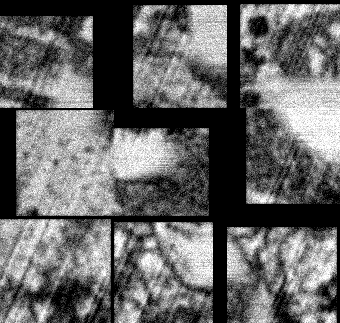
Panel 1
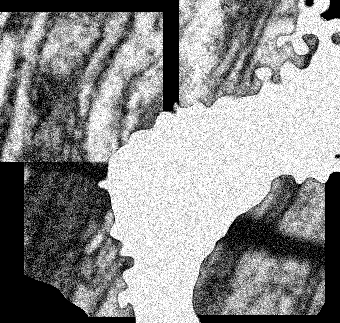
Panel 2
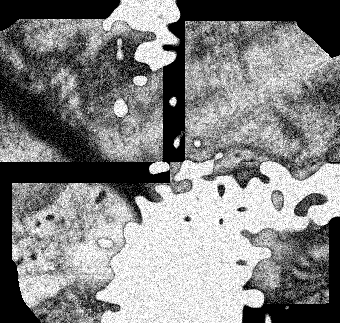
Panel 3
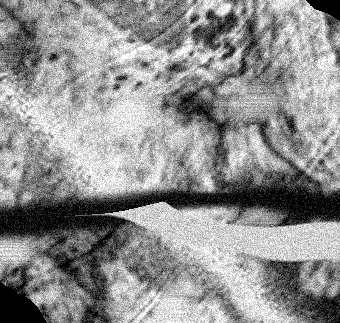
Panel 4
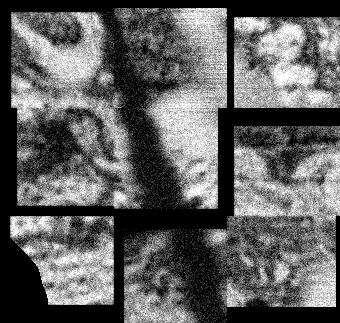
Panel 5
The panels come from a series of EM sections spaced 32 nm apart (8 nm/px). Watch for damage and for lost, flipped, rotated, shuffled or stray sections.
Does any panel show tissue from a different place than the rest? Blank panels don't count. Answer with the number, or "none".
2

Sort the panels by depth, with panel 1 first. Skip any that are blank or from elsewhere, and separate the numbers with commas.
1, 3, 4, 5

